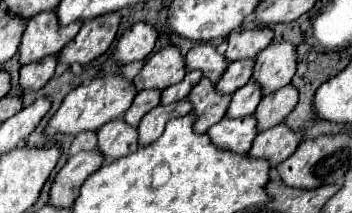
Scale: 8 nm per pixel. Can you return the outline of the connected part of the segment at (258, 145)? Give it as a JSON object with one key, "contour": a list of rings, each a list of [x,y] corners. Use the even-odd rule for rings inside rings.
{"contour":[[[280,124],[280,126],[260,132],[254,138],[254,144],[252,144],[248,156],[264,158],[270,162],[272,168],[276,168],[298,148],[298,144],[300,144],[300,134],[292,132],[286,124]]]}

